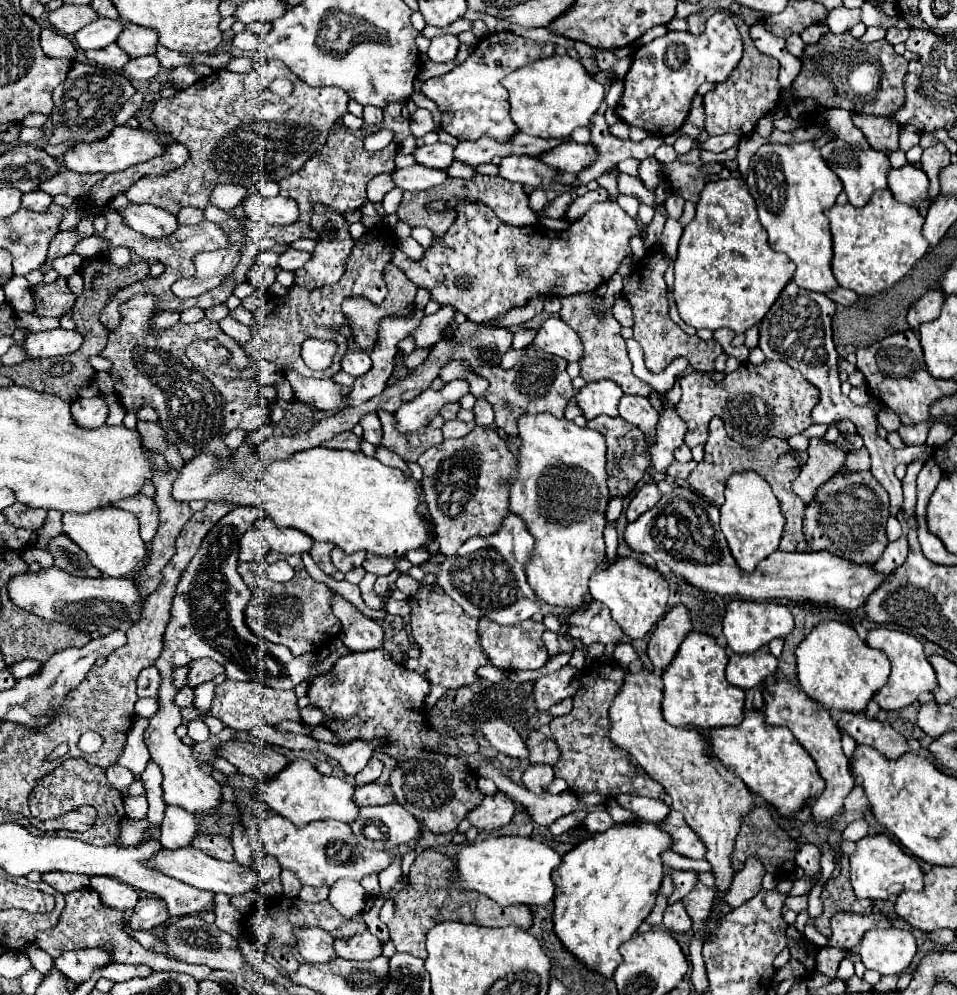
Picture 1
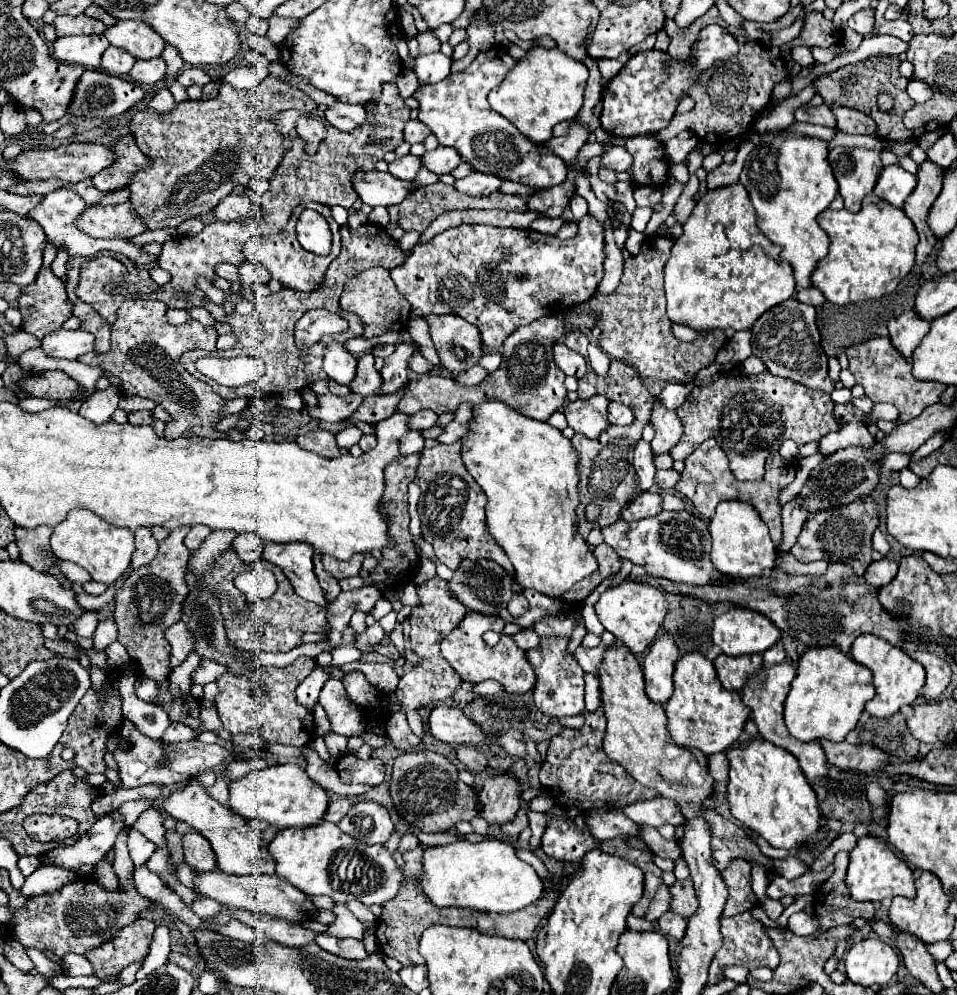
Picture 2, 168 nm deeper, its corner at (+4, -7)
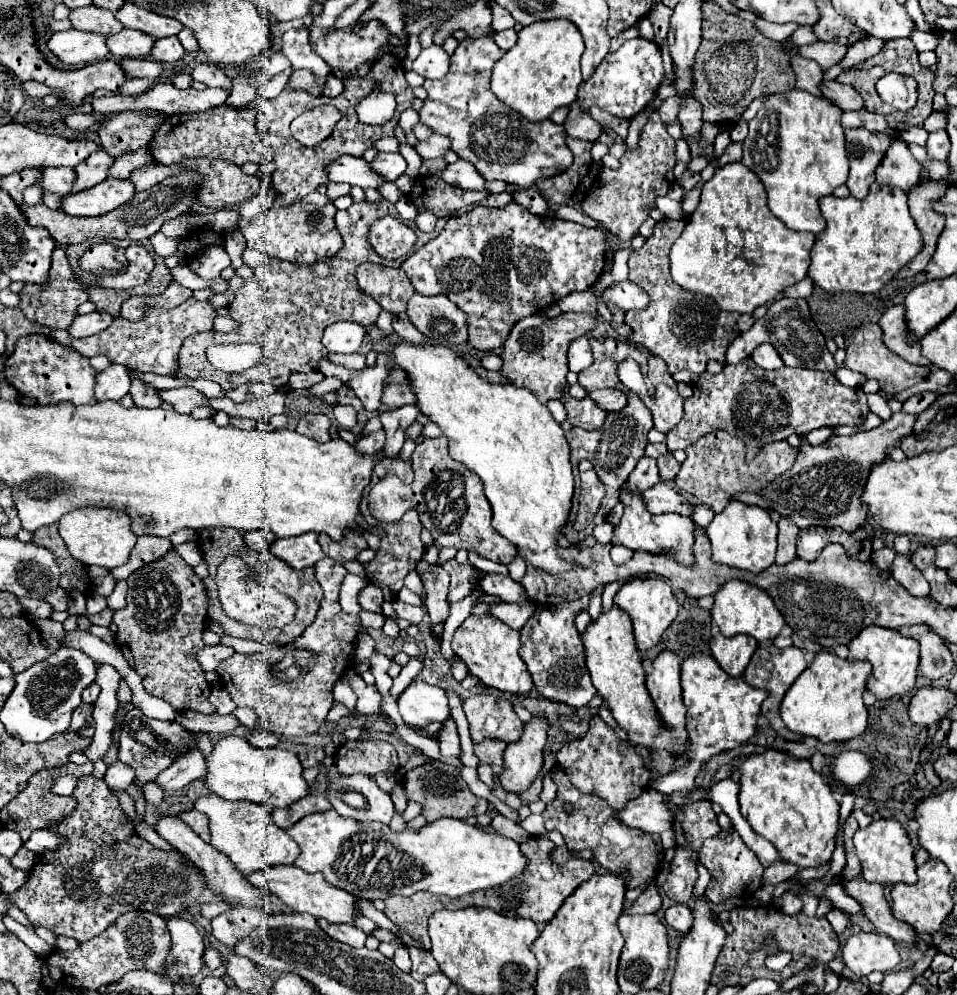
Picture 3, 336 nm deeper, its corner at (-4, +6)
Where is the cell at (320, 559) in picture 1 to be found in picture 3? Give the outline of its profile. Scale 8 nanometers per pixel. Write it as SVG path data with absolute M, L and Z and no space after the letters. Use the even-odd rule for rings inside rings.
M330 557L316 563L316 579L324 589L318 615L304 633L278 649L268 649L252 655L232 655L216 667L224 687L230 691L238 707L250 707L258 715L258 723L278 737L302 737L316 733L326 721L332 707L332 687L342 677L344 669L354 667L356 641L362 631L360 619L348 615L338 605L340 585L346 569Z

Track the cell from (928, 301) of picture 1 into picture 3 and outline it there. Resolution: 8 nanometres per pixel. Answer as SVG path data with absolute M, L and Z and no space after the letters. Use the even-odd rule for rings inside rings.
M892 305L884 311L884 315L880 317L878 321L880 329L882 329L882 341L884 345L900 355L902 359L906 359L908 363L914 363L914 365L922 365L922 367L930 367L932 369L932 363L922 357L920 353L920 345L910 345L904 337L904 307L902 305Z

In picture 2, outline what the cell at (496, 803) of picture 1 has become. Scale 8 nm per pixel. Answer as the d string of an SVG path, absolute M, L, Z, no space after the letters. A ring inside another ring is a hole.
M494 776L488 778L478 792L480 800L480 816L488 824L506 824L510 822L518 808L520 808L520 796L518 796L518 782L514 776Z

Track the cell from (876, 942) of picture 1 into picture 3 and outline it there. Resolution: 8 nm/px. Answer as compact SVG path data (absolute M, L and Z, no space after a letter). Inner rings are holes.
M854 933L842 949L844 965L856 975L866 977L872 971L892 971L900 963L896 943L880 933Z

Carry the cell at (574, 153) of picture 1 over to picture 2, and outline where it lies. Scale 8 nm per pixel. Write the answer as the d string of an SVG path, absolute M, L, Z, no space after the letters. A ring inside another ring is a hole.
M496 46L498 48L480 52L464 72L450 74L432 86L418 86L414 92L414 98L420 102L418 120L430 126L432 134L442 146L456 148L464 162L470 162L478 172L496 174L538 190L562 184L568 176L566 162L560 156L544 150L544 146L530 142L524 134L520 134L520 130L516 130L514 124L510 124L502 114L496 114L496 110L492 110L488 104L488 92L496 88L518 62L508 54L506 46Z

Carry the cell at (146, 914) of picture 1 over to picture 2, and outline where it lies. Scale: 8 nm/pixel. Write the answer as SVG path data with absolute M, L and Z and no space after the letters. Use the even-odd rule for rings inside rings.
M136 918L132 924L120 928L110 944L102 944L88 952L88 960L94 966L98 978L120 974L128 964L142 960L148 954L152 932L156 924L146 918Z

